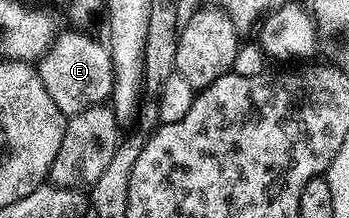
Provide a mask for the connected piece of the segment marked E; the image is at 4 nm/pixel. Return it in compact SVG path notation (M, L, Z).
M59 33L36 69L44 88L48 88L48 96L52 96L56 108L67 116L103 105L114 92L114 64L110 51L86 34Z

